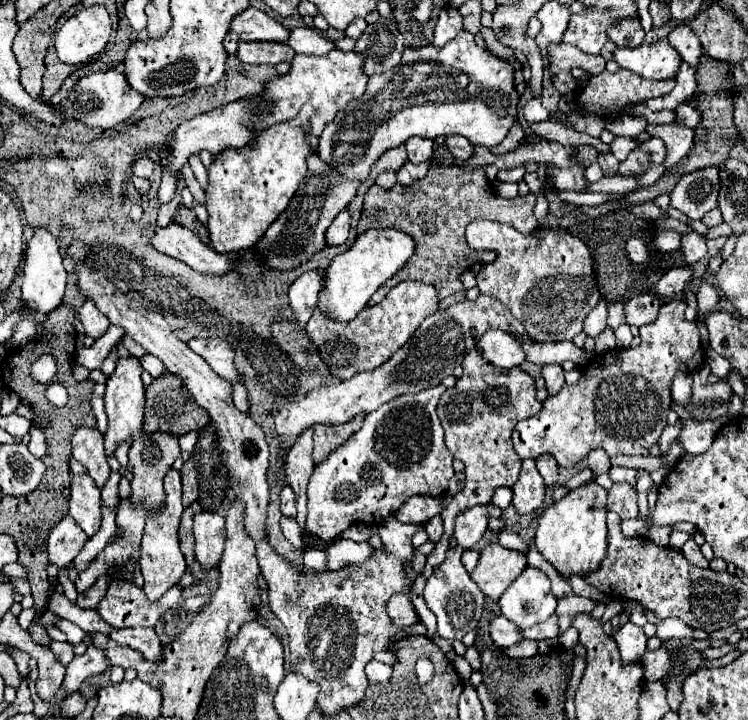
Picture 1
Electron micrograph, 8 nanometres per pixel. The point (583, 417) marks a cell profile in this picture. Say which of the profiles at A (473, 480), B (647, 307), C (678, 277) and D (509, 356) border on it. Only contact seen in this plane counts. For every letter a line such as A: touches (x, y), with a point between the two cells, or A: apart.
A: touches (515, 427)
B: touches (653, 319)
C: touches (673, 296)
D: apart

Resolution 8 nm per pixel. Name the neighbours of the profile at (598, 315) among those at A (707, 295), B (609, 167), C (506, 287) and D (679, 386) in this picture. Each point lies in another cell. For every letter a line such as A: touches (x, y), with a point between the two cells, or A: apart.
A: apart
B: apart
C: touches (589, 312)
D: apart

